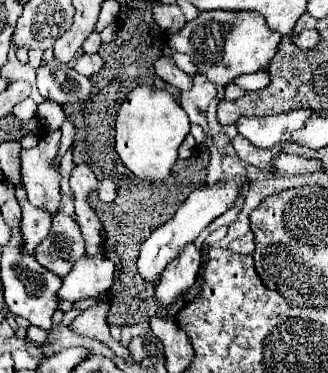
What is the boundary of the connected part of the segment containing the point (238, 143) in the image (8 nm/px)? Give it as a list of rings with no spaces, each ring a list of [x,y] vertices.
[[[238,135],[232,141],[232,145],[234,145],[234,149],[236,149],[236,153],[238,153],[238,157],[242,161],[246,161],[246,163],[250,163],[254,167],[260,167],[260,169],[268,167],[268,163],[272,163],[272,159],[280,151],[288,151],[288,153],[296,153],[296,155],[306,155],[306,151],[304,151],[306,147],[302,147],[298,143],[288,143],[288,141],[286,143],[276,143],[272,149],[260,149],[260,147],[254,147],[248,139]]]

